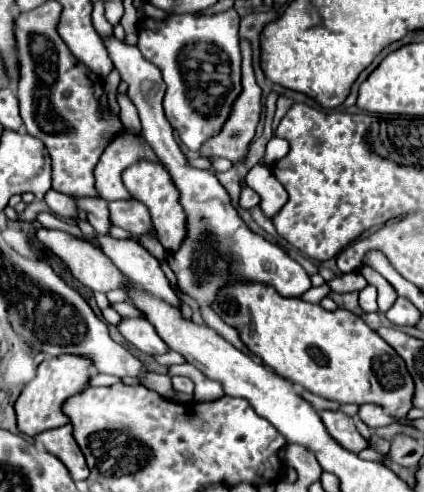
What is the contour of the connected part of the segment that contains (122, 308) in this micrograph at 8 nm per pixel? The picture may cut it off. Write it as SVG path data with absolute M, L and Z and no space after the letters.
M117 303L117 305L111 305L121 317L145 317L141 311L137 311L137 307L133 307L133 303Z

